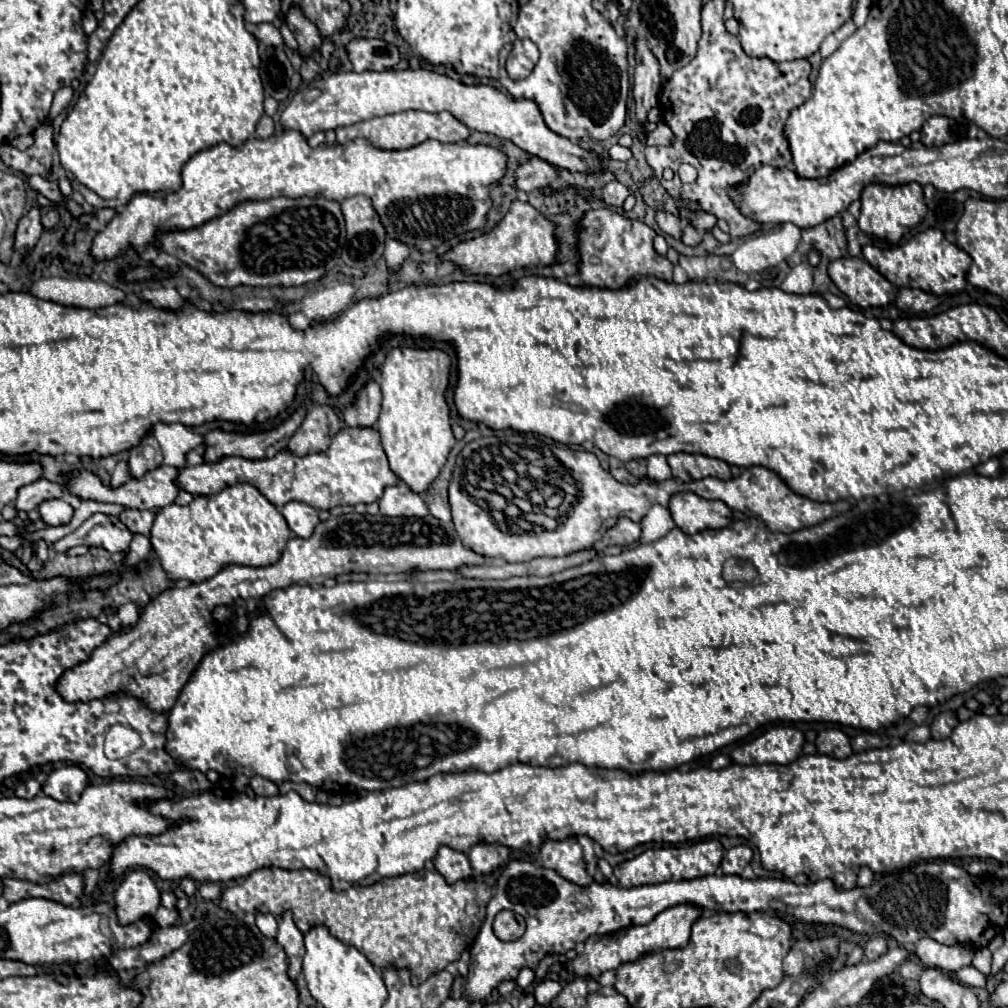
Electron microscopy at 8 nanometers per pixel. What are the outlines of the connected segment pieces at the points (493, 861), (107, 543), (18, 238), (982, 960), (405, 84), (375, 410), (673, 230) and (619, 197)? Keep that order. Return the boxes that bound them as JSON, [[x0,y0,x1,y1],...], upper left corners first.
[[469,844,509,874],[53,514,133,552],[15,208,43,248],[972,948,992,976],[281,68,601,172],[343,382,381,428],[655,210,681,238],[599,180,629,208]]

